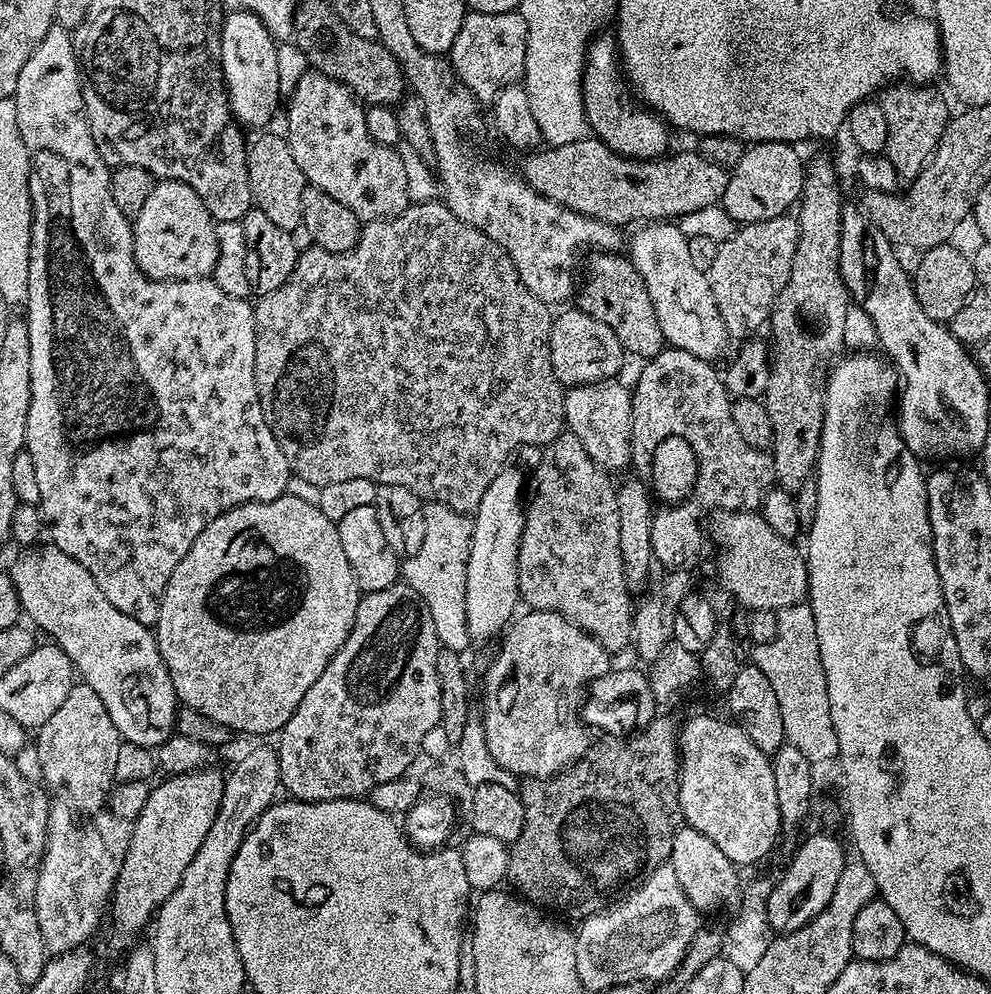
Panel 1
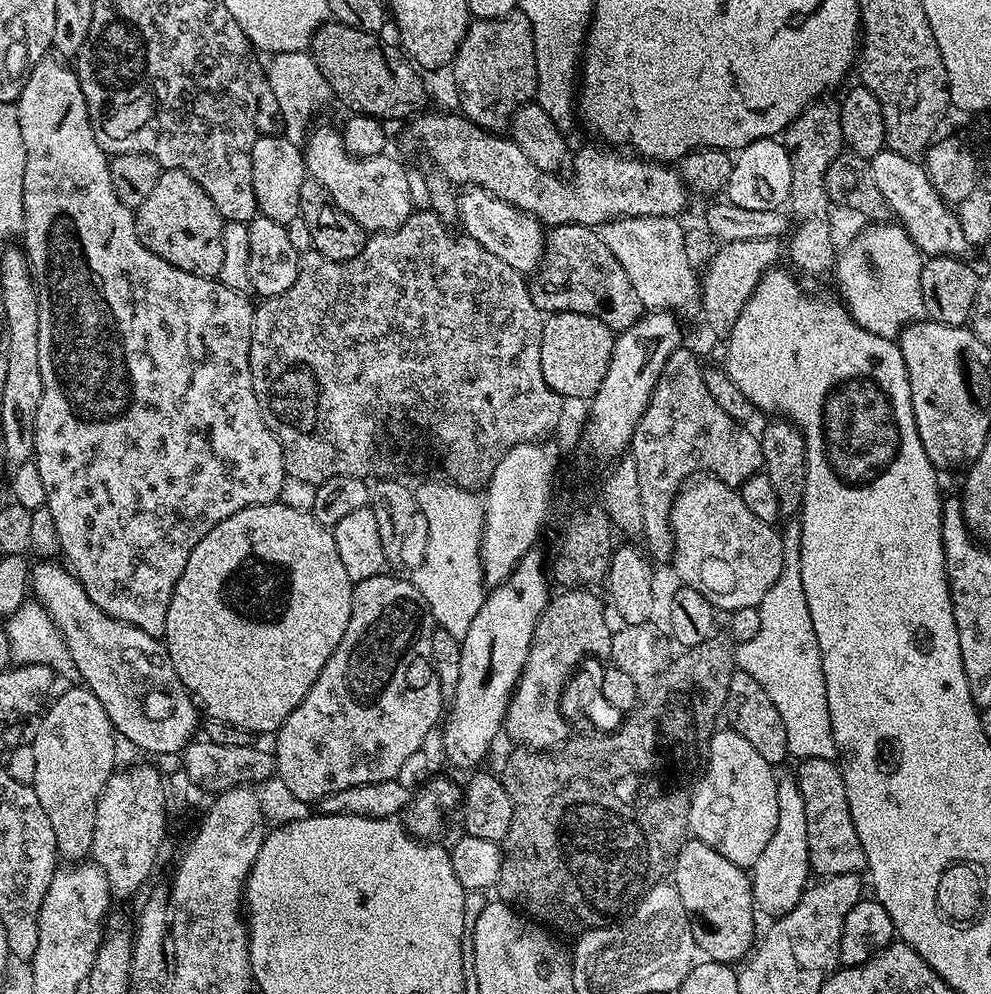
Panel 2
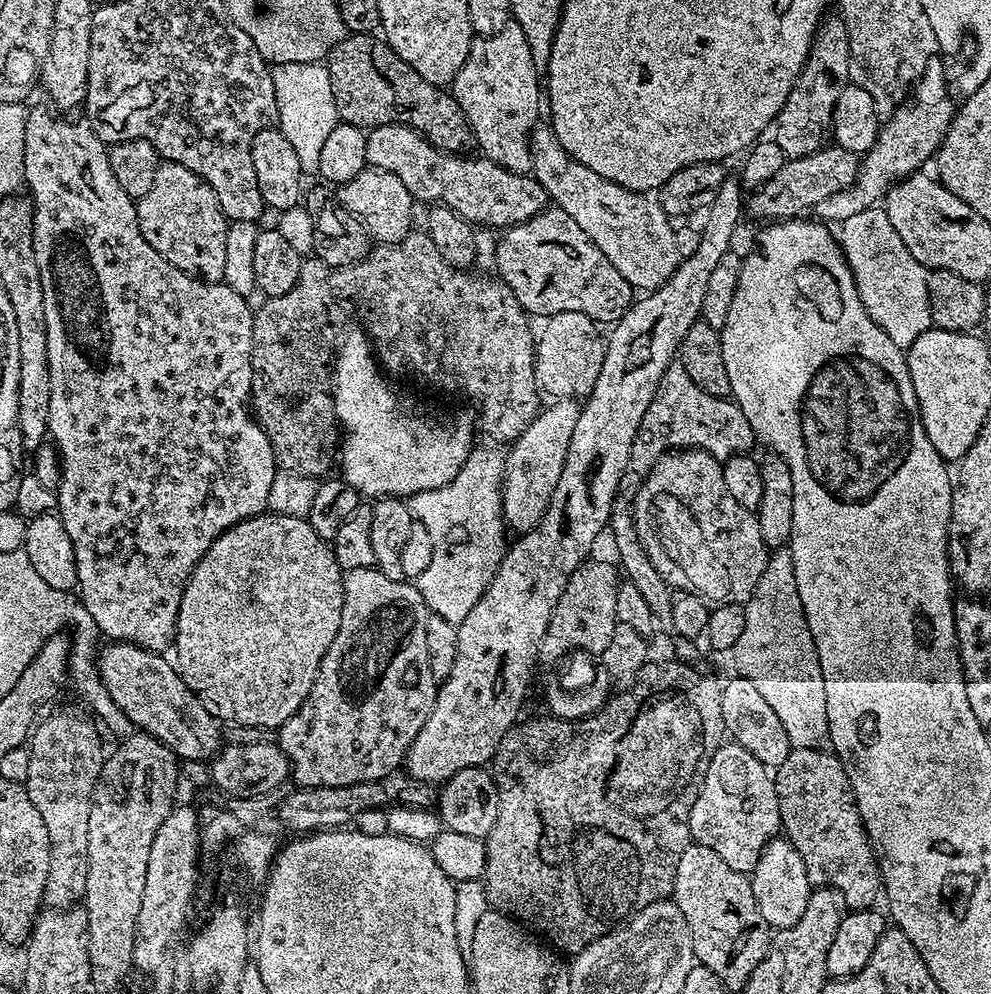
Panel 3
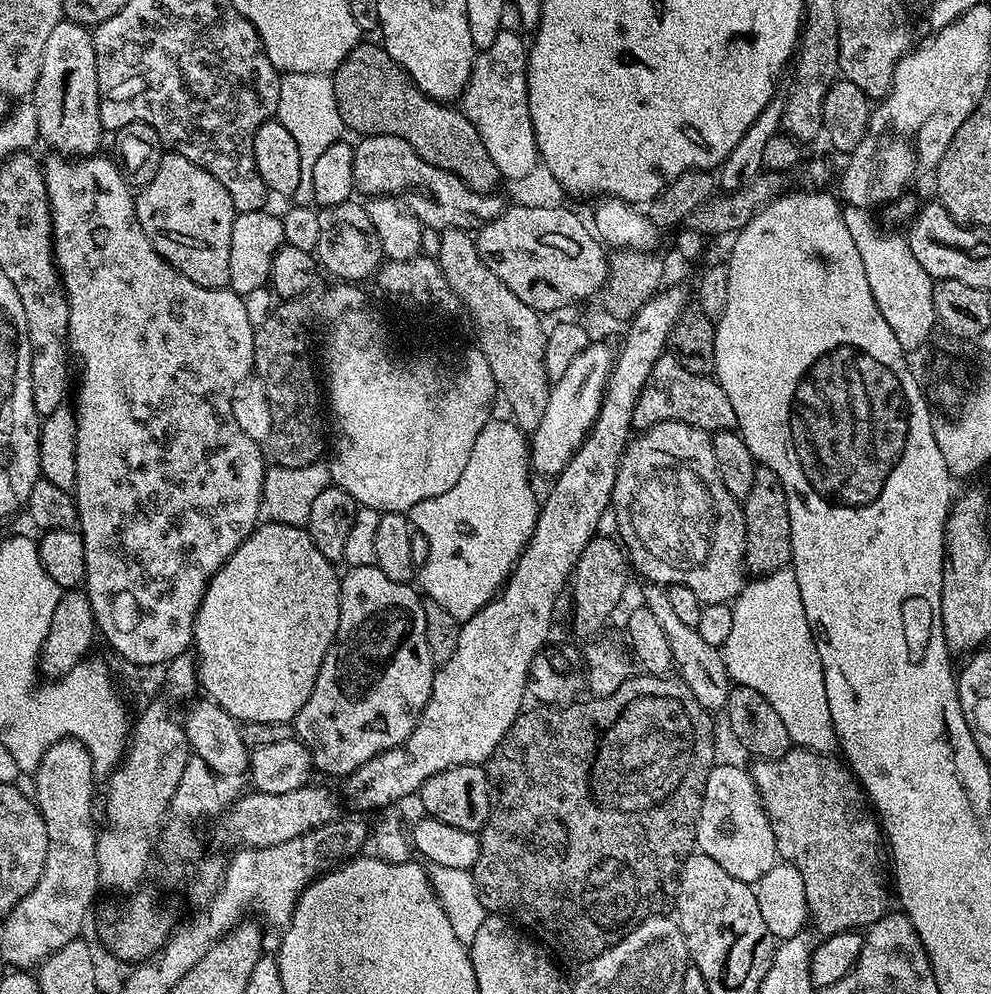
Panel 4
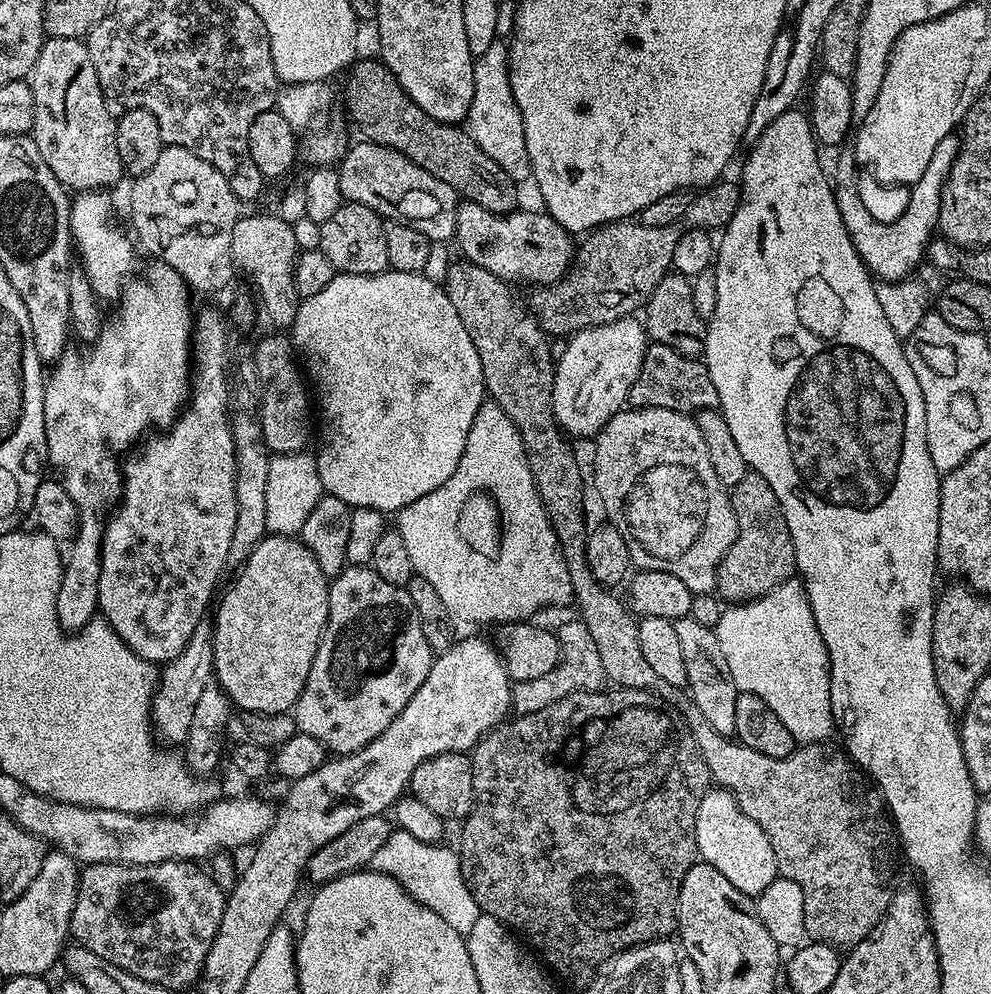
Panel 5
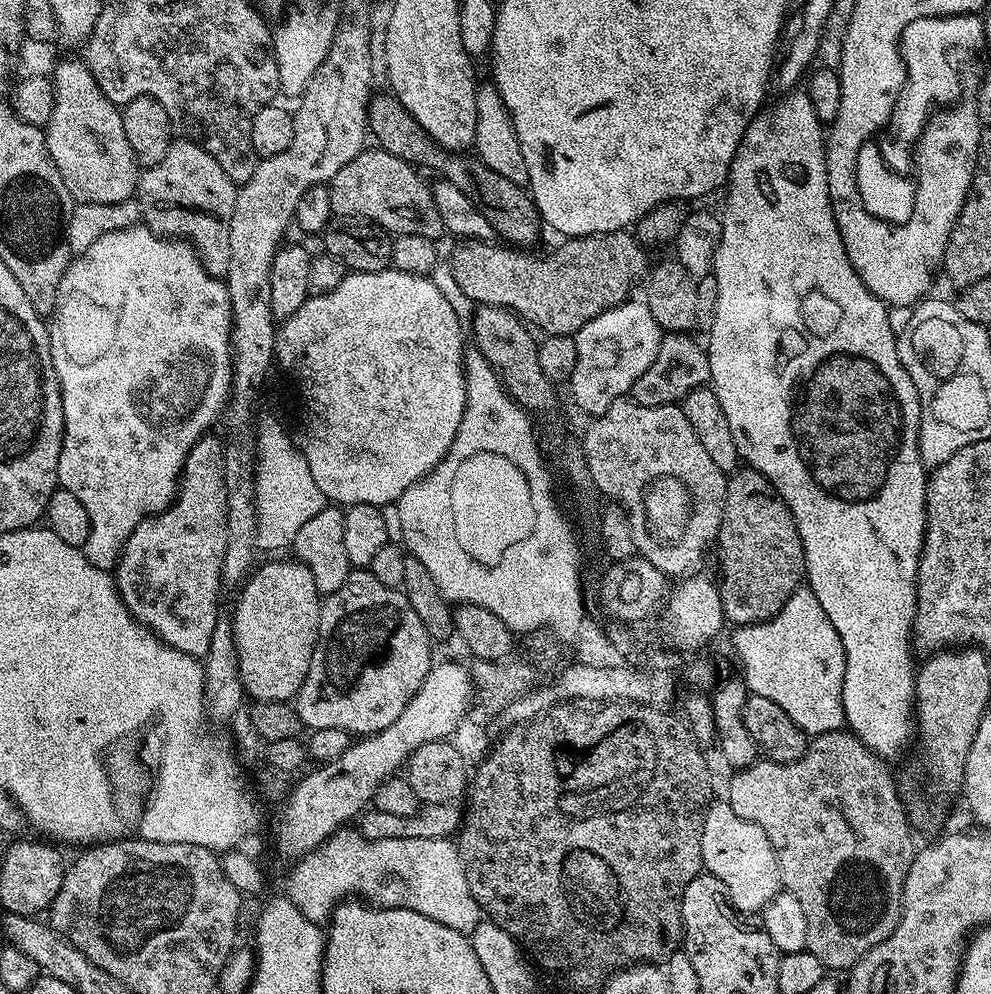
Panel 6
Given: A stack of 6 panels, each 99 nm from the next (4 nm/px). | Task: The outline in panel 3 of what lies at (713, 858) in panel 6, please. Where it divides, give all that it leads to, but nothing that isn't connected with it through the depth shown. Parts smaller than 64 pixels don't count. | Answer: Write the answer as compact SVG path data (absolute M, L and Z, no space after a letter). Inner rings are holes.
M735 742L721 743L710 758L706 778L690 810L690 830L693 841L710 846L726 866L745 874L753 872L762 850L781 831L773 773L750 750L742 750Z

